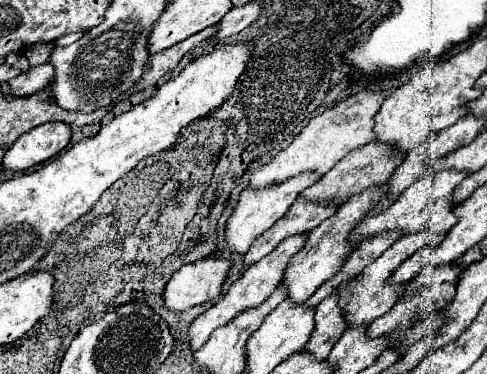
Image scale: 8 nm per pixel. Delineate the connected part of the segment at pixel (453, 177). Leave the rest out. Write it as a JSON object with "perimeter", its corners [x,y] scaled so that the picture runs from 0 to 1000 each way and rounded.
{"perimeter":[[[940,455],[871,465],[862,481],[854,481],[842,503],[834,503],[817,524],[817,540],[809,540],[809,551],[801,551],[797,561],[789,561],[776,578],[756,578],[752,588],[743,588],[735,599],[735,610],[727,615],[727,642],[747,642],[747,636],[772,631],[793,615],[830,615],[834,626],[850,626],[862,615],[920,620],[936,599],[936,578],[932,578],[936,545],[928,535],[928,513],[932,513],[932,497],[940,497],[940,487],[949,487],[949,476],[957,476],[957,471],[940,465]]]}

